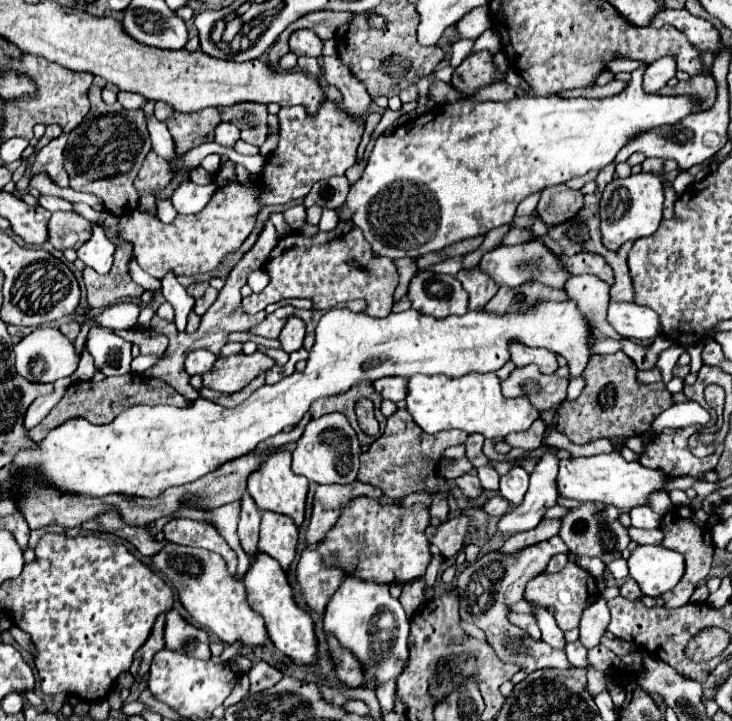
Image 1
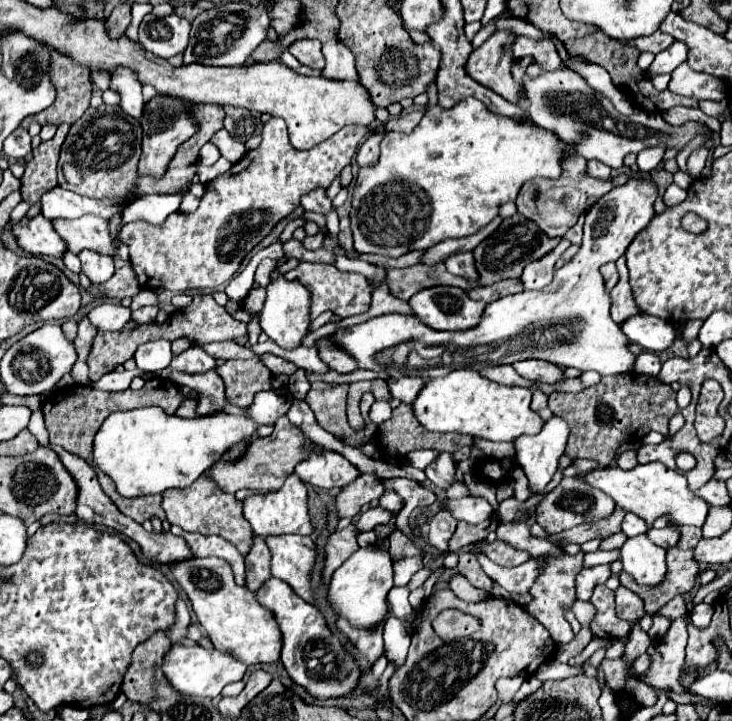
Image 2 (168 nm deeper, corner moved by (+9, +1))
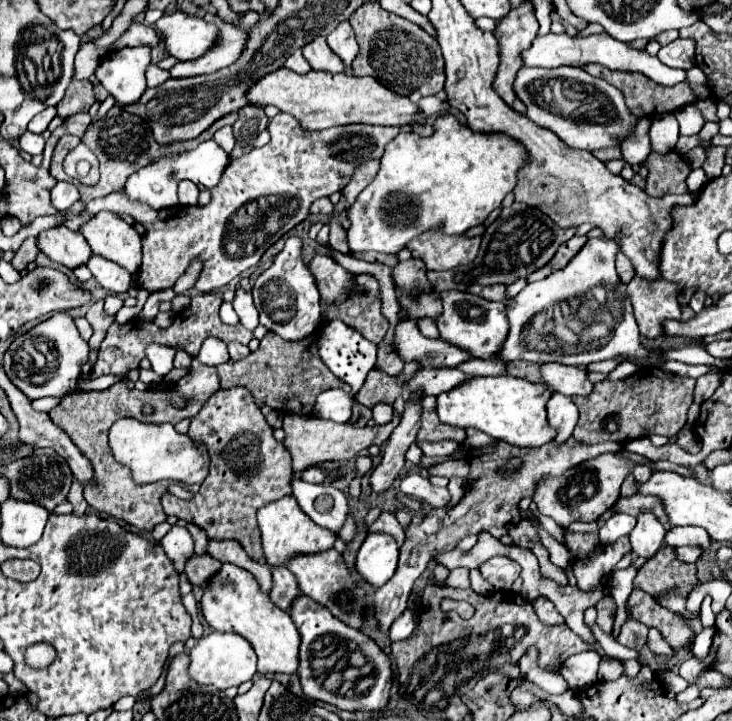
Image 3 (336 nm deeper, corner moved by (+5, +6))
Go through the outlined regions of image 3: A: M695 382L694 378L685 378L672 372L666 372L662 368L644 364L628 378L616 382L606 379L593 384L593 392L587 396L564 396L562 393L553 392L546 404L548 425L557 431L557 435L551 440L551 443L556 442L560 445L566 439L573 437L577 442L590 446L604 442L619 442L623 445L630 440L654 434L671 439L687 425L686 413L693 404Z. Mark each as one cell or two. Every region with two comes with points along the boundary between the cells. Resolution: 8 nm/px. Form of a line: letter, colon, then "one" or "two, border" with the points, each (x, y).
A: two, border (571, 396), (570, 399), (578, 410), (578, 419), (572, 431), (573, 436)

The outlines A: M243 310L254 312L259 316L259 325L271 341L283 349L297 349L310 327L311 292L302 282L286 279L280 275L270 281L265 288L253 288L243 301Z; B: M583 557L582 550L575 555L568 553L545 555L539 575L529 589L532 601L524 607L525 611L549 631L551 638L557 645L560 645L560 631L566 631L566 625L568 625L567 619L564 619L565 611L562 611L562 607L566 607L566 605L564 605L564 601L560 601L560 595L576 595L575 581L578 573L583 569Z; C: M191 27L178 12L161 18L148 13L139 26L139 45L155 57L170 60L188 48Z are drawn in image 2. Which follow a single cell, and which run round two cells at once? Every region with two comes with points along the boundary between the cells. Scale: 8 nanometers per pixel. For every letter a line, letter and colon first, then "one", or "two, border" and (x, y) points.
A: two, border (265, 288), (262, 305), (258, 313)
B: one
C: one

